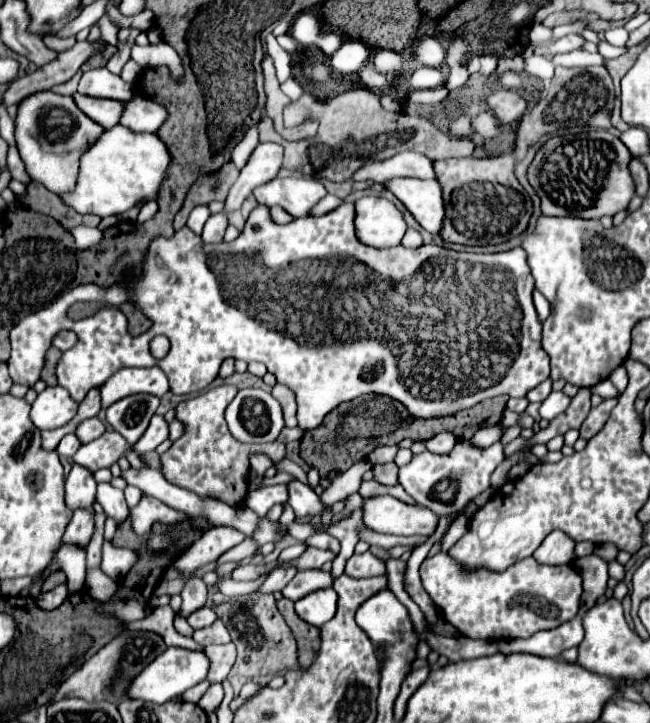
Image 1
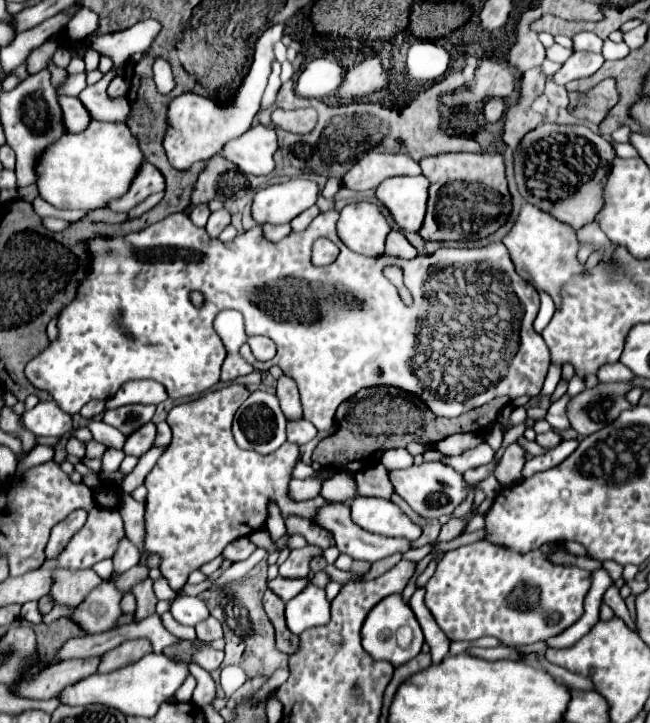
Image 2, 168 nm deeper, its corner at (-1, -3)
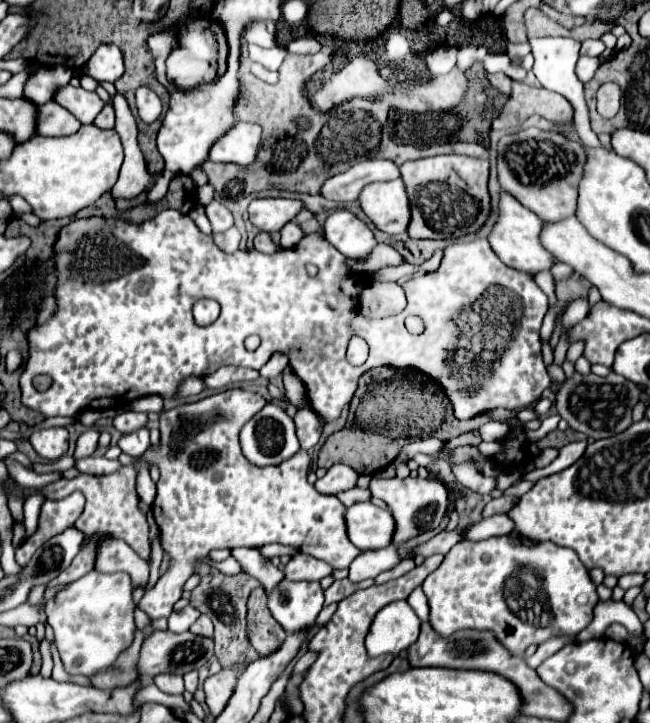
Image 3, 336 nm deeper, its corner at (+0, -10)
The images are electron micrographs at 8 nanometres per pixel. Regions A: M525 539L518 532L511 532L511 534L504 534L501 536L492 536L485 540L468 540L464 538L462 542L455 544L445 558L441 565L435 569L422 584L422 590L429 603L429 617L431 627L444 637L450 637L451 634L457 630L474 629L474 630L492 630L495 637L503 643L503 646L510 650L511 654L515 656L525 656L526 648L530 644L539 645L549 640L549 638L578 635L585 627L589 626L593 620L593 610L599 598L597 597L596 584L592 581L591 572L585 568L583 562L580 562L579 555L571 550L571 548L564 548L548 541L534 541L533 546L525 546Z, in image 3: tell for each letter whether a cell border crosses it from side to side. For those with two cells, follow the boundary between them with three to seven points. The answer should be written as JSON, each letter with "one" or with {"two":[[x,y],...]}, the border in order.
{"A":"one"}

